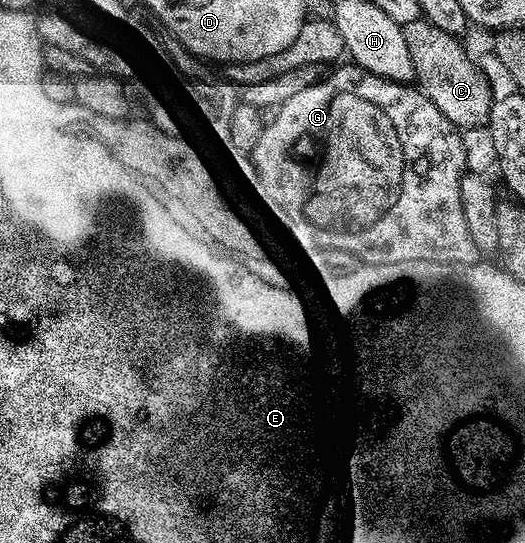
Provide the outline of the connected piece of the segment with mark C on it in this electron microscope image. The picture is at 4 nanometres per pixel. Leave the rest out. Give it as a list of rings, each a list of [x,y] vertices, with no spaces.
[[[421,18],[402,25],[404,42],[412,58],[414,80],[430,101],[454,123],[455,128],[467,130],[489,125],[495,98],[489,80],[474,56],[466,53],[459,37],[440,30],[428,19]]]

